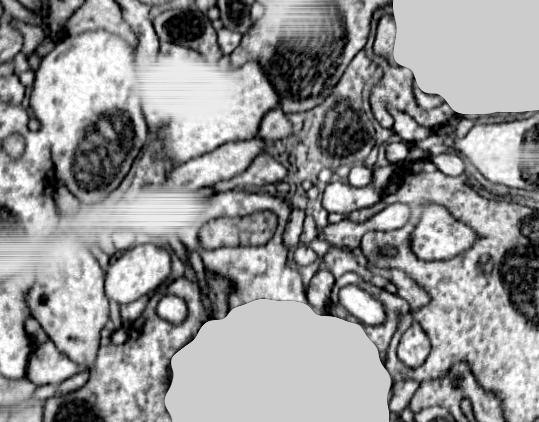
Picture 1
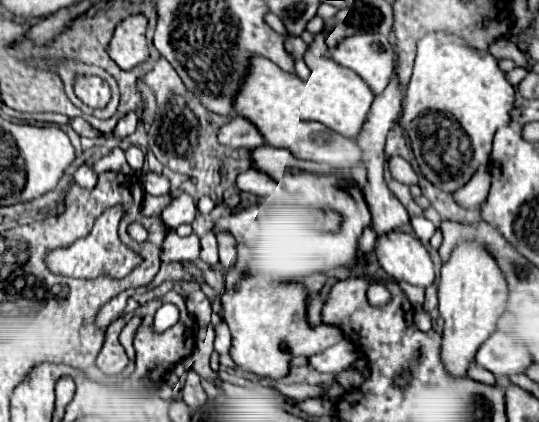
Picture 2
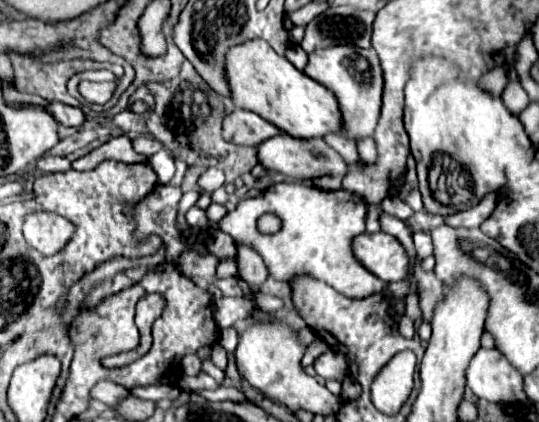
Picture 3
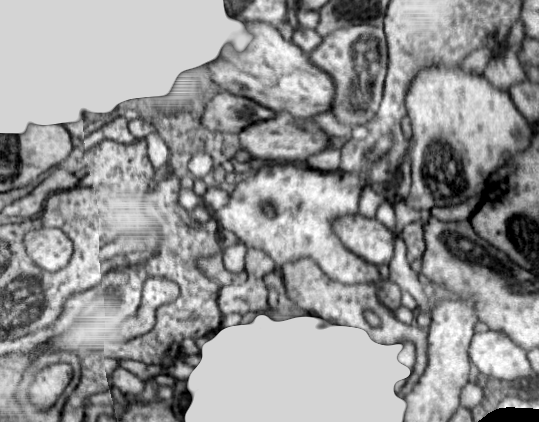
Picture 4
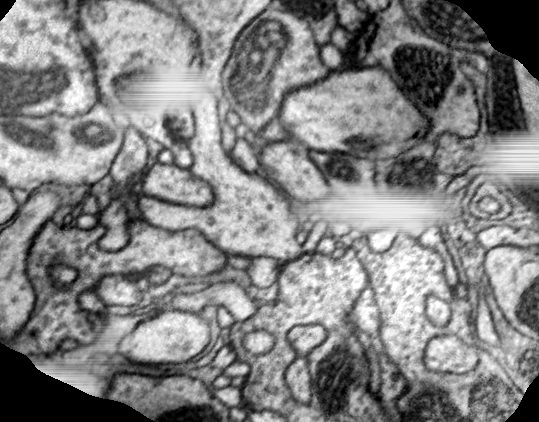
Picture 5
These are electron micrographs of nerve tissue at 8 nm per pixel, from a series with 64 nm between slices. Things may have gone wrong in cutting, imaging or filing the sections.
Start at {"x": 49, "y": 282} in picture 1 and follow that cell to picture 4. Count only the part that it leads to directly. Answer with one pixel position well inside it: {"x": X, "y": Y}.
{"x": 435, "y": 399}

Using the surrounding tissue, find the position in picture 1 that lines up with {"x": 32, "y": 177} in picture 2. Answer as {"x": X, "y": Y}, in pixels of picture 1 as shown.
{"x": 513, "y": 166}

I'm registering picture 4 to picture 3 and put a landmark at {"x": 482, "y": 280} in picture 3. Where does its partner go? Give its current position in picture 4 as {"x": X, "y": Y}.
{"x": 474, "y": 276}

